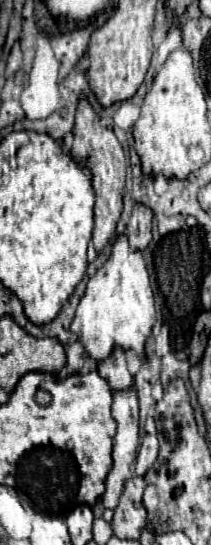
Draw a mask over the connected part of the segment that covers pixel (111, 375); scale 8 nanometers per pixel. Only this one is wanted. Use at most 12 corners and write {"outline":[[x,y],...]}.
{"outline":[[118,348],[96,370],[112,390],[134,384],[126,368],[124,350]]}

